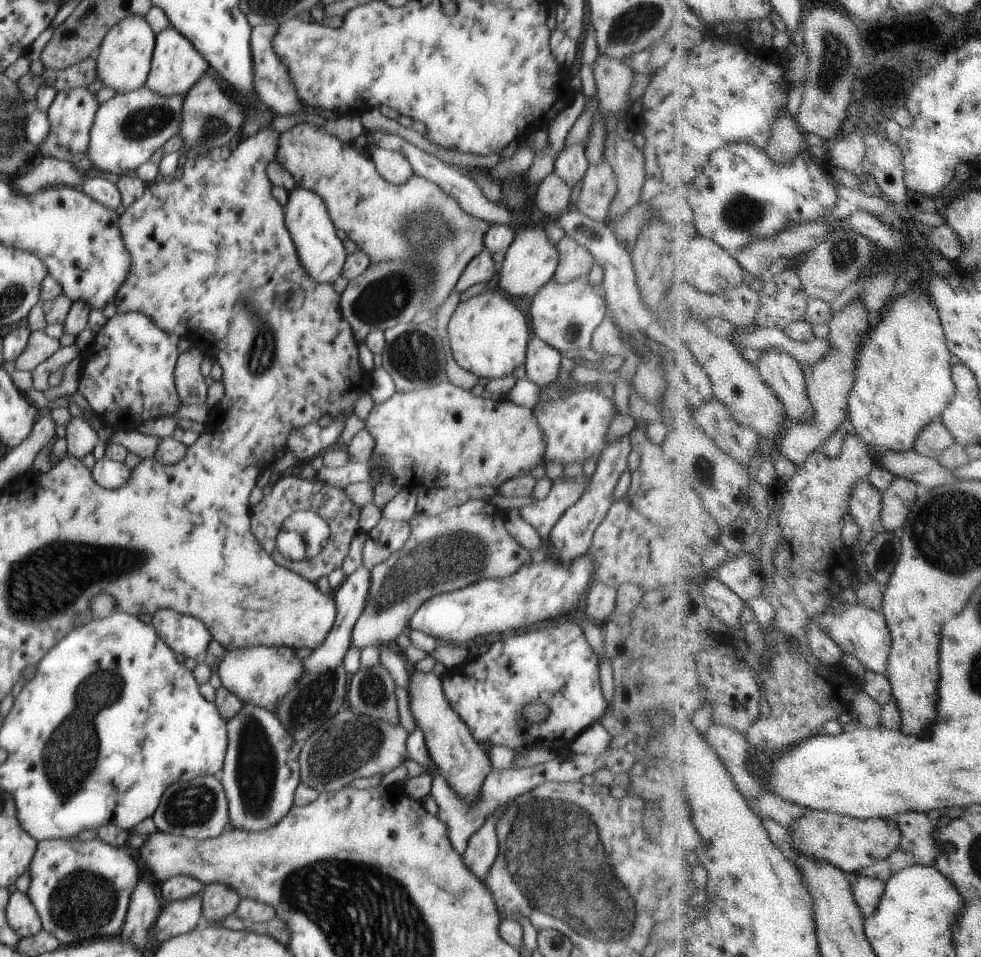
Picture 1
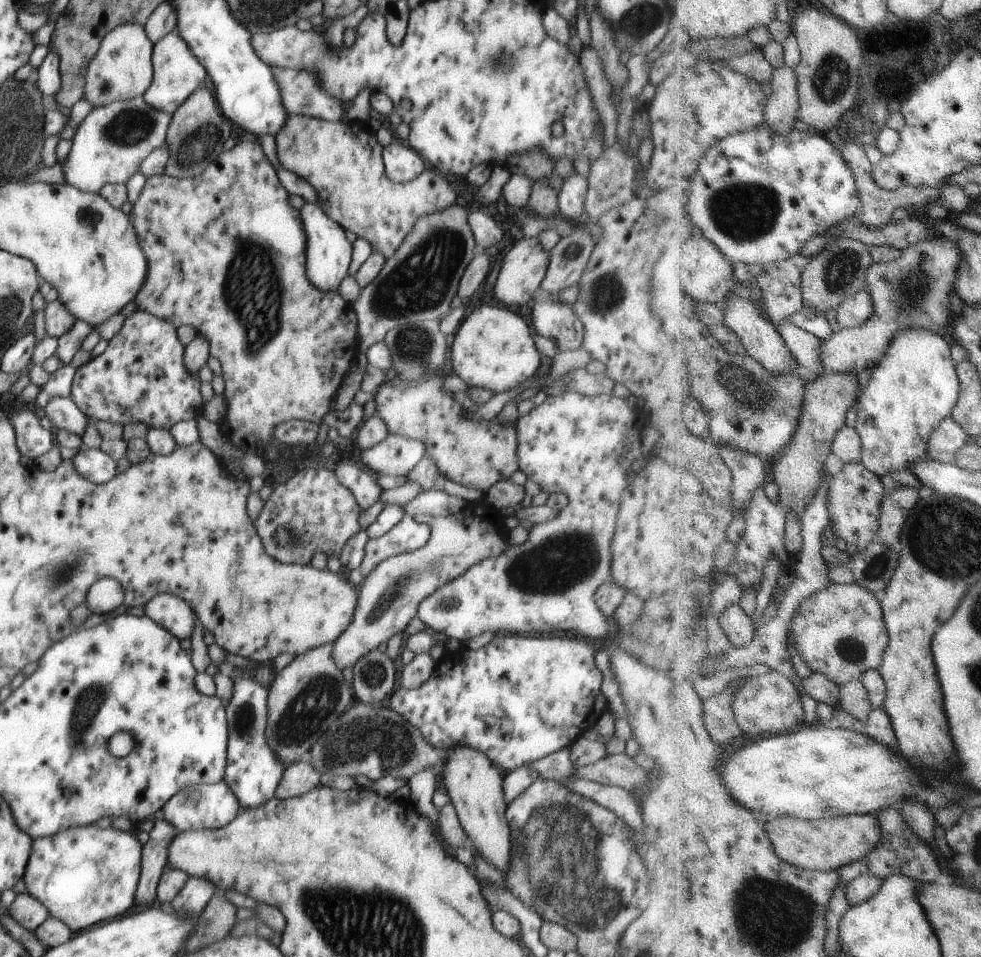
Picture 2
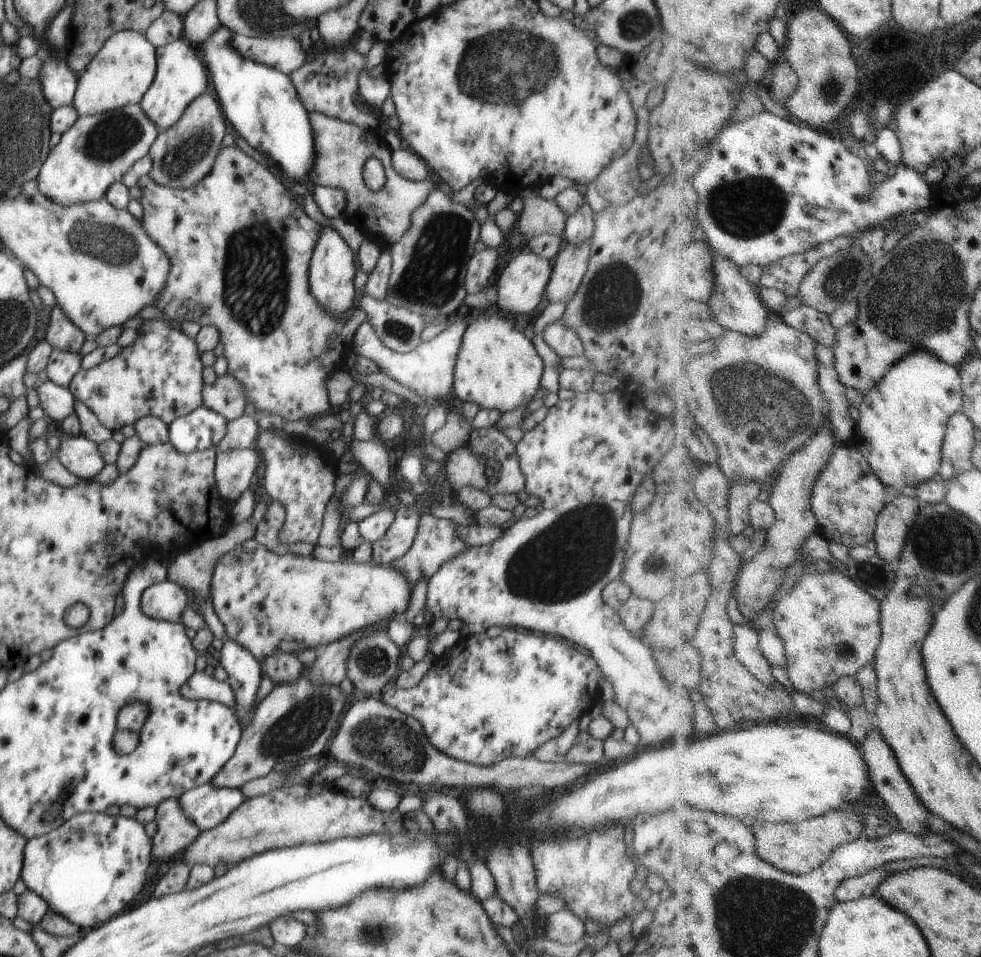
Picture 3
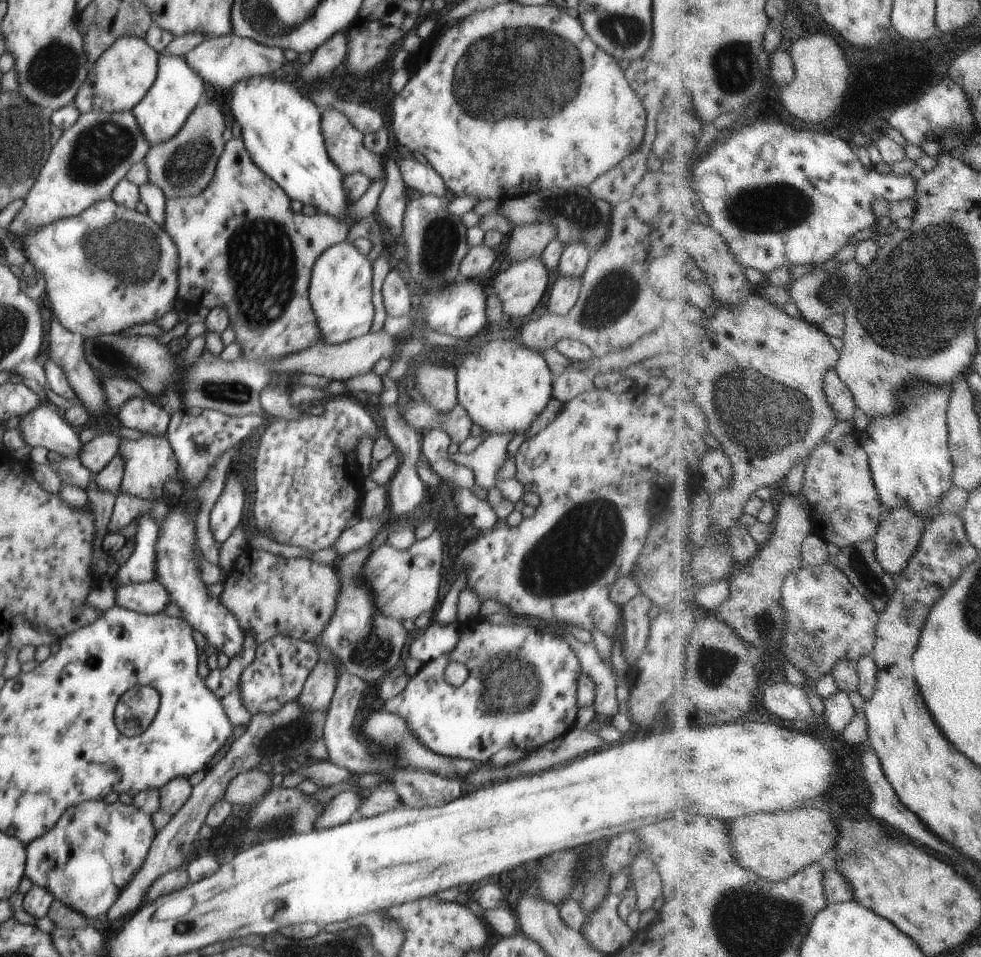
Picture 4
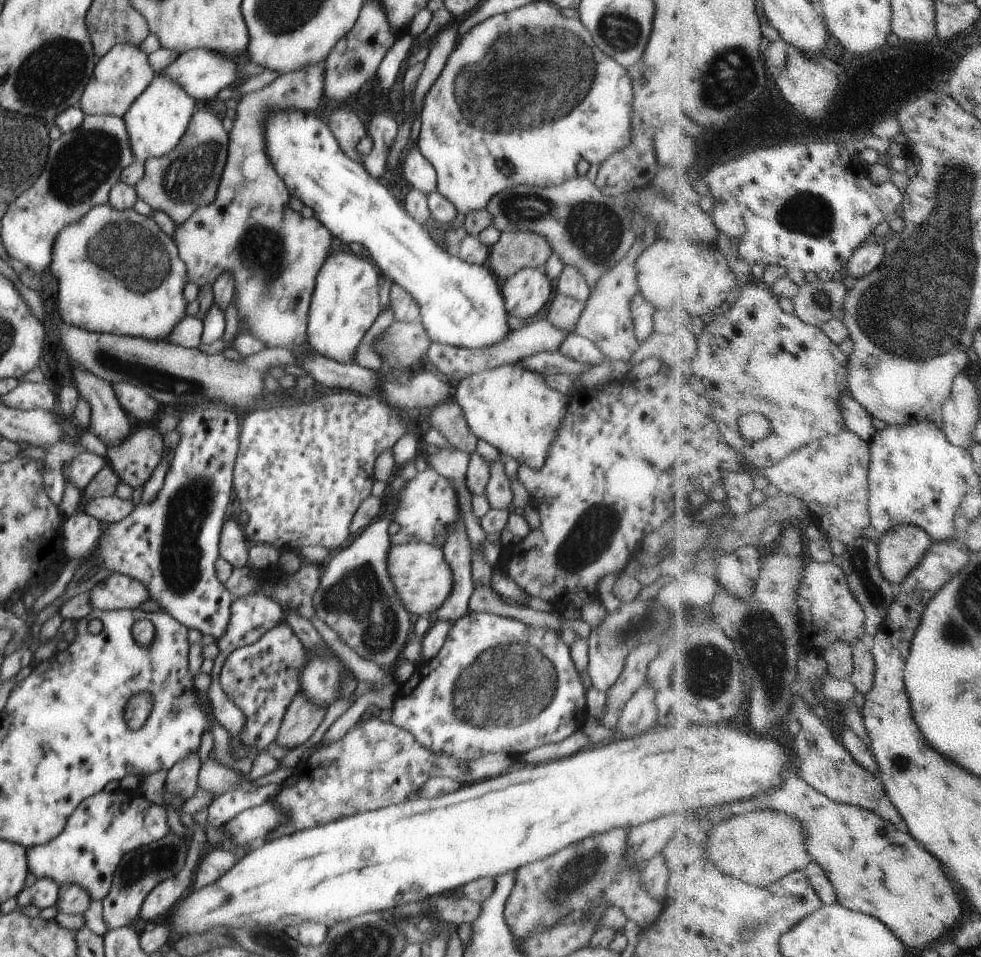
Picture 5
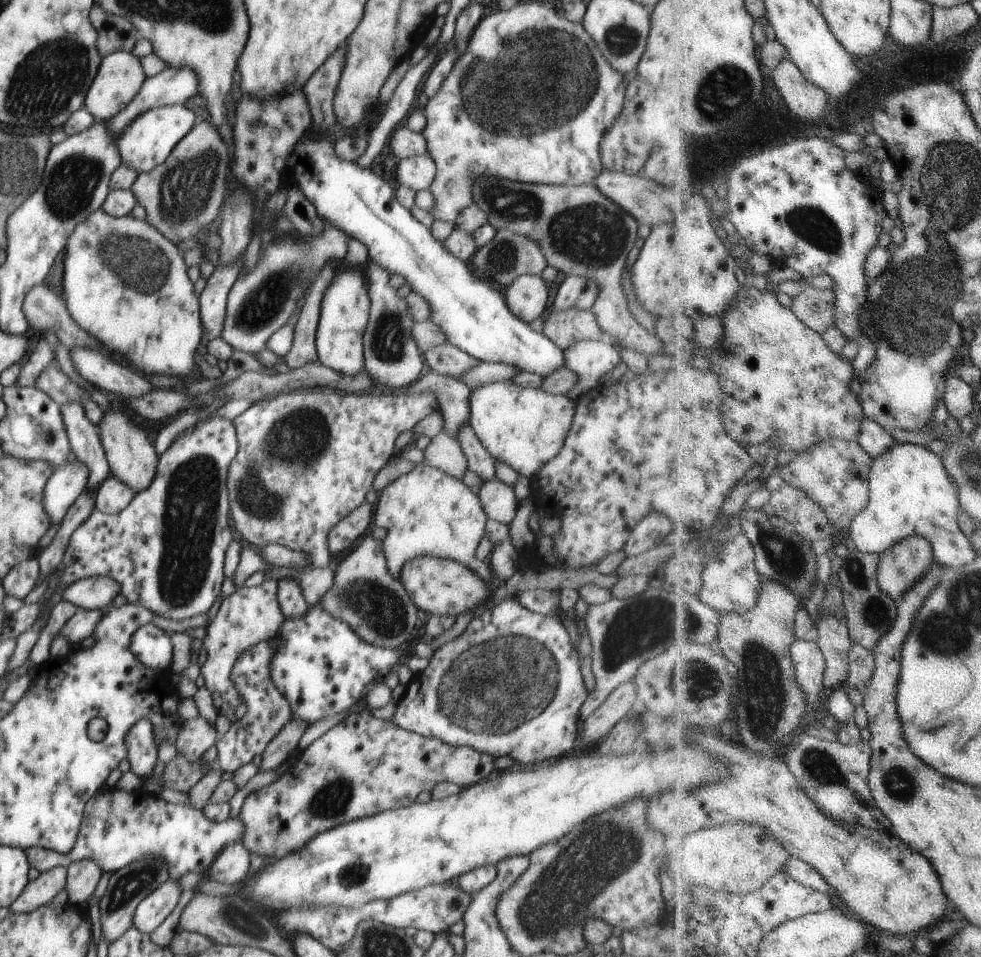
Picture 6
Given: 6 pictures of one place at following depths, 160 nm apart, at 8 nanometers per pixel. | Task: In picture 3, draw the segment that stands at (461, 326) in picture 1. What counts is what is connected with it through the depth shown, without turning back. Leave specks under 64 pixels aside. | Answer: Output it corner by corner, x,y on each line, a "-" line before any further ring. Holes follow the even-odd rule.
496,309
496,314
482,314
464,332
454,370
453,388
462,402
474,402
481,409
494,409
504,414
528,404
541,387
543,374
542,358
538,355
533,342
517,328
508,315

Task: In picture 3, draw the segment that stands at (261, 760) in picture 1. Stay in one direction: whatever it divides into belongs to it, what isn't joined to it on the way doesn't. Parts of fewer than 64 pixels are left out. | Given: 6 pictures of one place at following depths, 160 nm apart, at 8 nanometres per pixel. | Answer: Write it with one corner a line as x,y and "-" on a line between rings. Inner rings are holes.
223,638
218,644
221,666
226,670
227,682
236,696
236,706
232,709
242,726
250,724
254,715
256,693
264,677
261,663
236,640

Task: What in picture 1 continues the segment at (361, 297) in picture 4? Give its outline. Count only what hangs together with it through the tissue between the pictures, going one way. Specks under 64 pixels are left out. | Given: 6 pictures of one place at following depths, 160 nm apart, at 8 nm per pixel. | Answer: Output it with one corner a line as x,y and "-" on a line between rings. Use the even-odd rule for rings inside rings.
297,186
288,192
284,208
285,225
293,238
299,261
316,282
334,284
341,277
348,254
343,242
336,236
337,228
333,225
325,202
315,192

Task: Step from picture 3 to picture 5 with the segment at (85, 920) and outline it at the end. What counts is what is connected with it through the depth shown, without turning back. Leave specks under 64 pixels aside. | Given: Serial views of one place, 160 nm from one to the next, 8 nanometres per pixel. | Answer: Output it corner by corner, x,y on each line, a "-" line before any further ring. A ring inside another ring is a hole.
116,789
100,791
82,801
67,818
64,830
50,842
25,849
28,870
37,879
54,879
57,885
78,885
83,888
91,901
103,901
110,892
114,873
117,872
121,858
131,850
136,850
152,841
163,839
166,833
172,831
167,824
166,811
163,806
156,806
144,798
139,790
122,791

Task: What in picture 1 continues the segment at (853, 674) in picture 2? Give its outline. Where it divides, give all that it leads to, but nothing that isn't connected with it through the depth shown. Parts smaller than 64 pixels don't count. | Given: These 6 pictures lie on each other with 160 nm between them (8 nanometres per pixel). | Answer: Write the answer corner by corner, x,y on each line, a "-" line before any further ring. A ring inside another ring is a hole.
858,602
855,606
849,604
847,611
842,614
831,614
822,626
844,652
856,656
867,670
888,674
893,652
893,632
886,614

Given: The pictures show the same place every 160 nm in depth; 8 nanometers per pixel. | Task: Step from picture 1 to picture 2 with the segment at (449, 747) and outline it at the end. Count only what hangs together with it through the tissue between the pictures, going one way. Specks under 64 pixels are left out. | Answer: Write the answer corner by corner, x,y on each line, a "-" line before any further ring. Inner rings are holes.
458,745
458,750
450,750
446,754
446,764
443,766
442,780
452,804
456,806
462,828
472,840
474,848
492,862
502,872
509,871
509,854
512,848
512,832
506,824
506,802
502,796
502,776
500,770
492,764
486,754
479,750
466,750
466,746

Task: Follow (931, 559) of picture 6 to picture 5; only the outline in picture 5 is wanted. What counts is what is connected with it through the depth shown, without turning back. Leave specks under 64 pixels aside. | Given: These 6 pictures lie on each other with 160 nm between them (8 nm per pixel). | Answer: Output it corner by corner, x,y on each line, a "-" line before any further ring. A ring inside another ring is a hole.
906,523
890,529
879,542
881,567
886,578
897,588
901,586
925,560
933,541
932,535
917,524

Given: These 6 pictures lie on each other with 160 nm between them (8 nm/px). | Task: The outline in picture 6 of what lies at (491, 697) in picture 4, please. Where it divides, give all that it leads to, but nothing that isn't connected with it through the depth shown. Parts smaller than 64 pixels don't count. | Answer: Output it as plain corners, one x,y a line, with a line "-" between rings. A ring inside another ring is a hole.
510,596
493,608
478,612
462,634
434,650
430,660
421,672
414,674
406,686
405,693
397,703
394,716
391,718
396,726
425,737
440,739
443,743
453,747
466,745
478,752
489,754
493,758
510,756
517,764
534,764
540,760
550,761
575,751
573,746
577,737
579,710
584,704
588,692
582,676
579,653
570,641
570,636
559,617
532,612
524,608
516,596

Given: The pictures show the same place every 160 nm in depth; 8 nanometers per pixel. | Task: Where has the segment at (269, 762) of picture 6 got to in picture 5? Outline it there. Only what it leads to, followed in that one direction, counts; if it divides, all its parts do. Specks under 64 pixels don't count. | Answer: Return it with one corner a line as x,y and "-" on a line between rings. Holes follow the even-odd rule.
298,693
288,705
277,734
277,744
293,749
304,744
324,720
327,709
314,706
304,693

